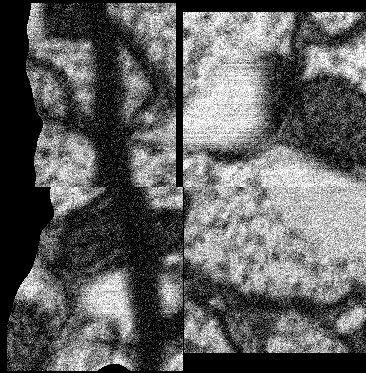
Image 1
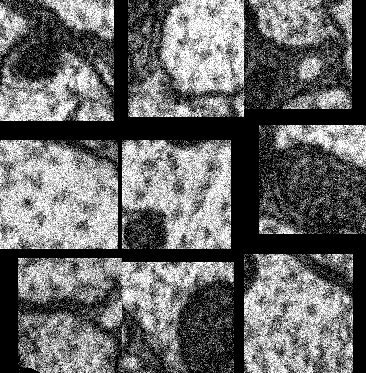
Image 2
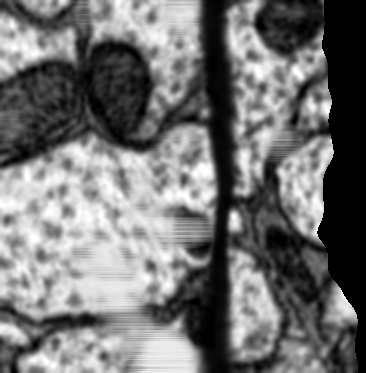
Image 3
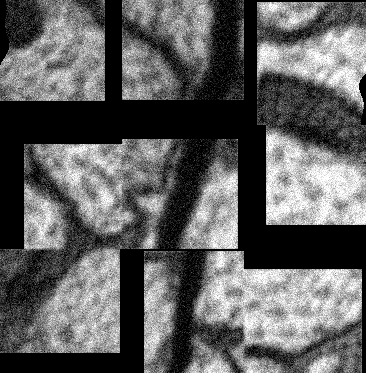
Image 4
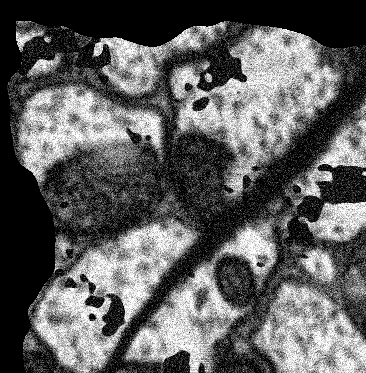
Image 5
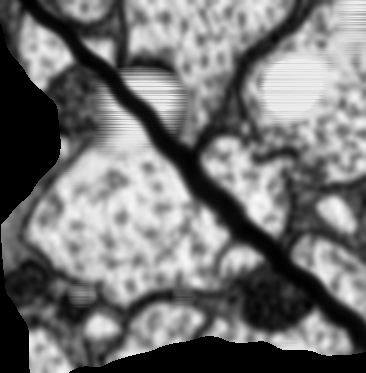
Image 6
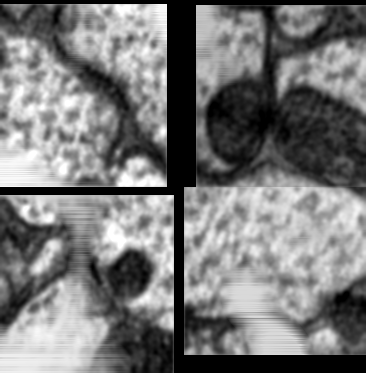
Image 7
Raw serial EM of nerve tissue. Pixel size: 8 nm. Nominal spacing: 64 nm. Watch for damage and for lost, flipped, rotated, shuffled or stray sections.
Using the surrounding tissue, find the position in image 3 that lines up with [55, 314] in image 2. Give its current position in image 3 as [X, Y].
[75, 326]

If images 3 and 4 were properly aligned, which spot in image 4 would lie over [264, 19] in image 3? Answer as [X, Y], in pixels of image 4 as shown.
[43, 10]

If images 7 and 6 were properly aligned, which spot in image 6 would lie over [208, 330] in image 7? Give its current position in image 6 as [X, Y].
[221, 306]

